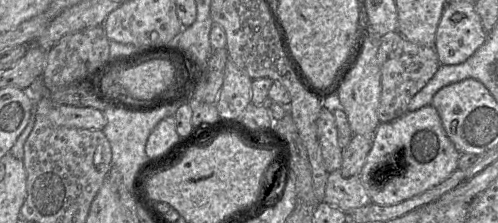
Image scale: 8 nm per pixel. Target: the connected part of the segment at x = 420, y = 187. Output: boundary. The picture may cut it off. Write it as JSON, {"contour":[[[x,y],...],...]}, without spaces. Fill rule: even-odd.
{"contour":[[[430,104],[415,111],[407,111],[391,122],[378,125],[373,135],[372,148],[359,178],[371,203],[379,206],[395,205],[420,195],[446,180],[458,168],[460,155],[448,138],[437,110]],[[397,150],[400,150],[400,155]],[[391,156],[395,159],[400,156],[399,167],[402,170],[399,176],[395,175],[386,180],[391,176],[388,168],[382,170],[380,168],[391,162]],[[371,179],[376,184],[383,182],[383,185],[376,188],[372,185]]]}

